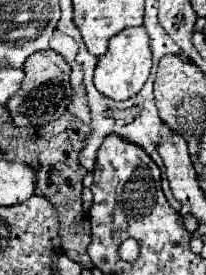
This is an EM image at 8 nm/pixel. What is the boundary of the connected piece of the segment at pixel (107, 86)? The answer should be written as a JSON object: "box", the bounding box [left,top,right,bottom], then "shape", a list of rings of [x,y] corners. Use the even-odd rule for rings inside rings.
{"box":[95,28,151,100],"shape":[[[127,28],[119,32],[117,36],[111,38],[109,50],[99,56],[99,64],[95,70],[95,86],[101,94],[113,100],[127,100],[135,96],[143,84],[147,82],[147,76],[151,72],[151,46],[149,46],[149,36],[145,28]]]}

